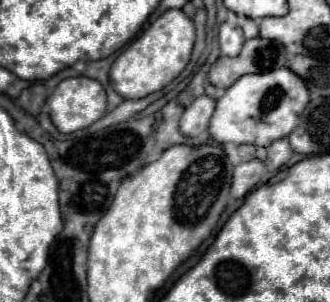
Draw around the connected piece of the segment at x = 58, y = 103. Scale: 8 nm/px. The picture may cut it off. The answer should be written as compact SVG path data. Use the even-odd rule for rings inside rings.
M70 77L58 83L46 103L58 131L74 133L90 127L106 113L106 91L90 77Z

